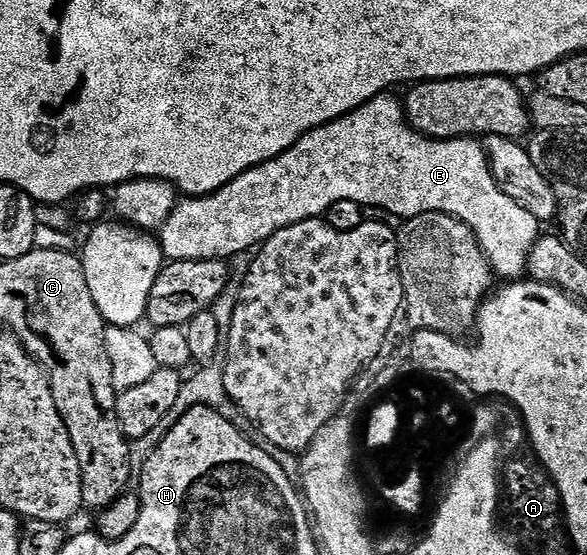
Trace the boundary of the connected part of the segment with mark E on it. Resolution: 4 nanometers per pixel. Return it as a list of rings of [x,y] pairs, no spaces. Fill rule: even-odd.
[[[376,95],[359,109],[307,132],[291,149],[235,177],[235,181],[223,185],[214,195],[182,198],[159,232],[164,258],[229,261],[235,254],[260,248],[279,229],[324,216],[324,211],[331,210],[336,203],[358,203],[361,207],[378,207],[389,215],[398,215],[401,221],[423,213],[443,213],[462,219],[475,233],[487,261],[493,266],[494,276],[502,275],[505,281],[520,280],[529,266],[531,249],[542,234],[542,224],[499,189],[485,148],[476,138],[426,139],[405,120],[402,100],[391,96]]]

